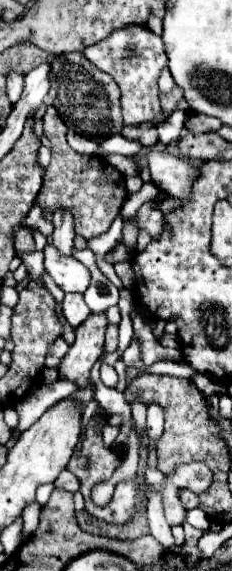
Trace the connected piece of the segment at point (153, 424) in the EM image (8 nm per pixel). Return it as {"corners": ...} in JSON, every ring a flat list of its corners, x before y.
{"corners":[[149,404,147,408,147,438,149,438,149,466,153,466,155,442,163,434,163,408,159,404]]}

